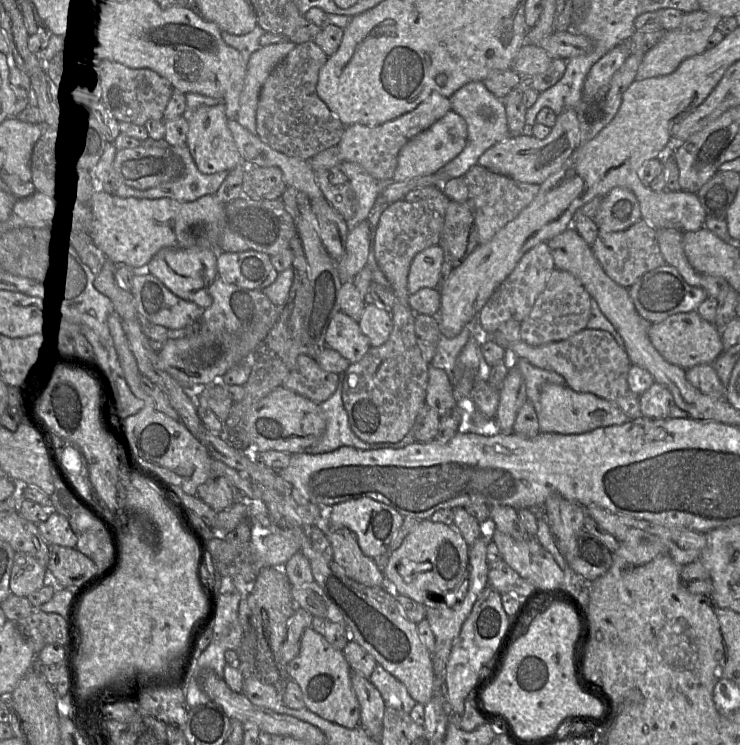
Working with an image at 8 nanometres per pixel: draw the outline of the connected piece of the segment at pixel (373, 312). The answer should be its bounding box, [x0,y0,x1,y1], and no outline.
[359,301,393,347]

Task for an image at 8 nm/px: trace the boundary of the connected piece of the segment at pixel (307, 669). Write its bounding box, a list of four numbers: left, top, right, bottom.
[287,628,360,729]

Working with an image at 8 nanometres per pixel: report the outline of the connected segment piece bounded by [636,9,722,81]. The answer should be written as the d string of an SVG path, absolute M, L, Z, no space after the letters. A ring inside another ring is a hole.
M702 9L684 13L681 24L666 31L663 38L644 55L636 74L636 80L665 76L673 73L687 58L701 54L708 49L707 42L711 34L717 29L718 22L722 17L708 13Z

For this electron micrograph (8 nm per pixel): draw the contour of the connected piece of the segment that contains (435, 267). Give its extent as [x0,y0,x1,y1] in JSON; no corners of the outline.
[407,244,443,294]

